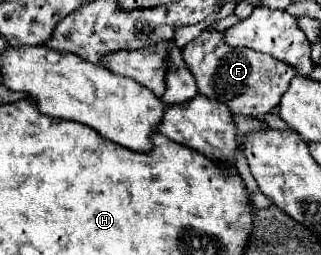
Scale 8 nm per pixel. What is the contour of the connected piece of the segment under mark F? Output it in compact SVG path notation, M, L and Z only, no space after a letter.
M204 29L182 49L182 57L196 79L198 93L226 103L232 113L250 117L270 113L278 105L282 93L288 89L290 79L296 75L288 63L278 61L272 55L258 53L248 47L226 45L222 33L216 29Z

